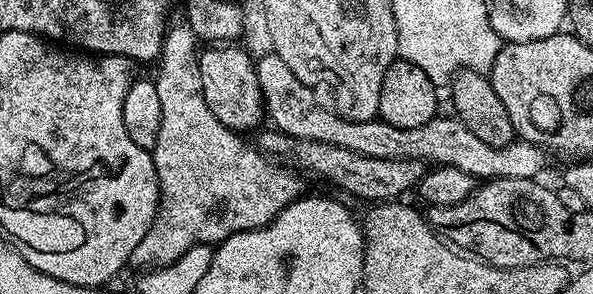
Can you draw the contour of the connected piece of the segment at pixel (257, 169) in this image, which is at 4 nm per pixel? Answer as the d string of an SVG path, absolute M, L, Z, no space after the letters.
M173 21L165 29L158 59L160 67L154 75L158 97L162 100L162 128L158 128L158 140L150 153L156 169L156 183L160 185L160 202L146 236L142 236L138 248L134 248L128 258L128 266L136 272L170 264L195 246L215 247L238 232L262 228L305 193L297 171L269 158L255 145L247 146L237 131L226 128L226 124L210 112L210 104L206 104L206 96L202 96L198 39L187 21L179 21Z

